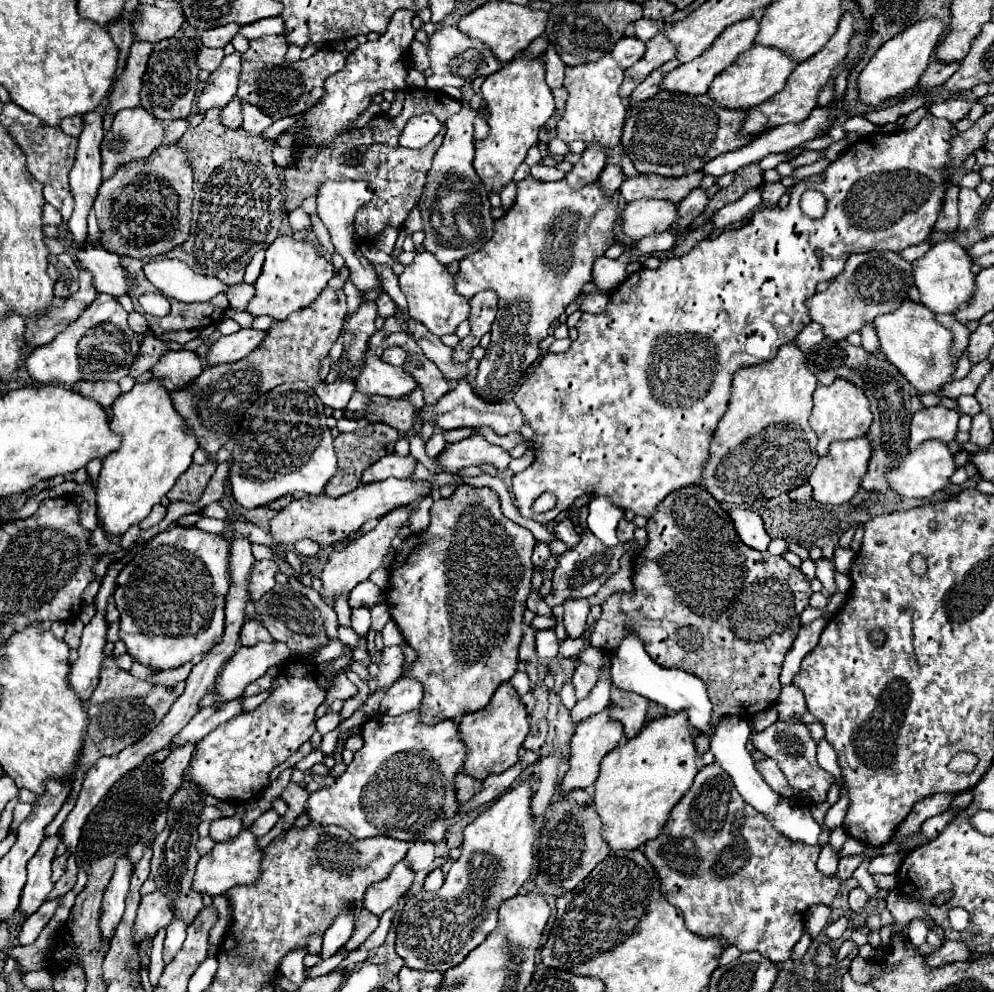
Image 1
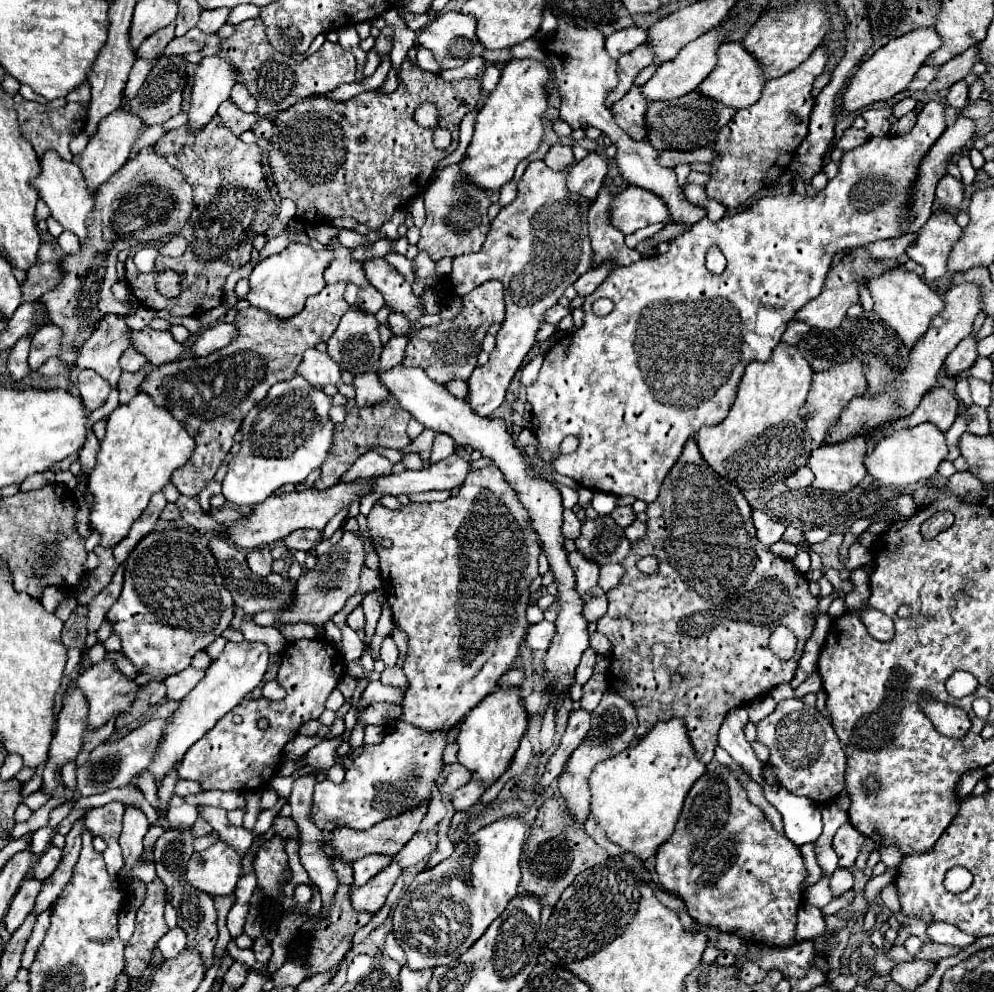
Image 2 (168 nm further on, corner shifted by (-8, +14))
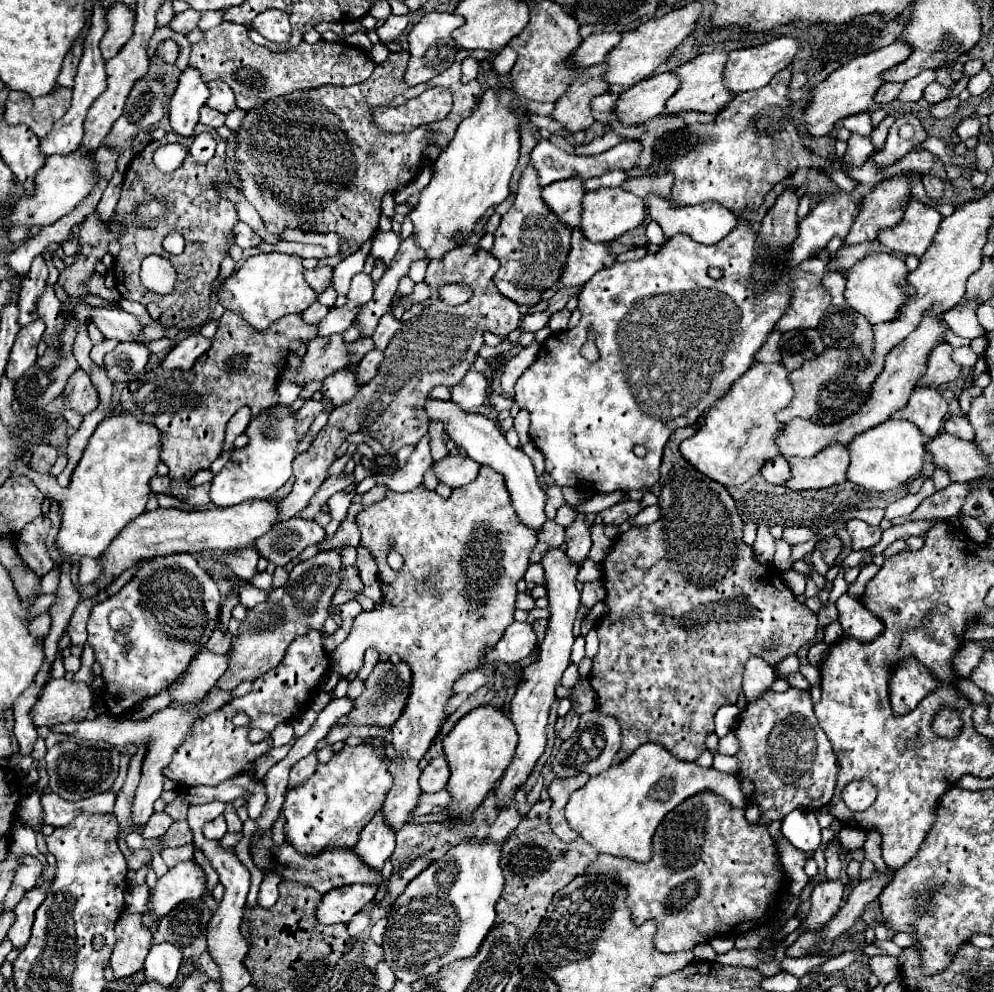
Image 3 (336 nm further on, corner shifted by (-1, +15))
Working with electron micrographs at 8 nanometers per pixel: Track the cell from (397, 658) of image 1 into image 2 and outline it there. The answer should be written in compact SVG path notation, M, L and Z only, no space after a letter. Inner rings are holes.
M387 666L383 672L381 672L381 682L383 684L393 684L393 686L407 686L407 678L403 674L403 670L399 666Z

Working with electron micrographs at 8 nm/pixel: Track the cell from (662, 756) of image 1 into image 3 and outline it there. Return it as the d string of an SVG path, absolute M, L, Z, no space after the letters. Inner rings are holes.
M640 745L626 761L612 765L604 773L592 777L582 789L574 791L566 805L566 821L586 843L598 853L624 857L632 861L648 861L652 835L658 823L684 799L702 791L714 791L726 797L734 807L744 807L744 795L734 775L716 769L704 769L696 763L676 761L662 745Z

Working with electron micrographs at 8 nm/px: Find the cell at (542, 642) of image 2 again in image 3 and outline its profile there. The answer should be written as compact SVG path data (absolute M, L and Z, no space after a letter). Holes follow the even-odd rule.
M514 621L504 631L502 639L492 649L486 649L482 663L484 665L492 665L492 663L512 665L512 663L528 657L534 649L536 649L536 633L530 627L530 623Z

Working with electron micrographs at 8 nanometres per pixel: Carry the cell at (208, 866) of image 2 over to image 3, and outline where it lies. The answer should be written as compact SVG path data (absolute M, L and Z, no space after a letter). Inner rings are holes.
M182 861L168 869L164 877L156 881L150 893L146 911L142 913L142 925L152 929L164 915L168 915L178 903L200 899L206 887L206 875L194 861Z

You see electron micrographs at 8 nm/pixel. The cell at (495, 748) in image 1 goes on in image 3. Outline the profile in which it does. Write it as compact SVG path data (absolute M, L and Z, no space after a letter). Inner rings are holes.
M478 707L464 715L454 729L444 737L444 757L450 765L450 779L446 791L450 793L452 801L446 805L448 819L452 823L470 823L474 821L476 809L482 805L486 795L494 791L496 783L502 779L504 771L512 763L514 749L516 749L516 729L512 727L510 717L496 707Z

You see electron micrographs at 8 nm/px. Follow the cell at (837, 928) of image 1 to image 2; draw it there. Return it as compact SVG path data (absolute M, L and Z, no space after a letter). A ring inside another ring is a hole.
M805 902L799 910L799 930L797 930L799 940L809 940L825 932L825 920L820 909Z

